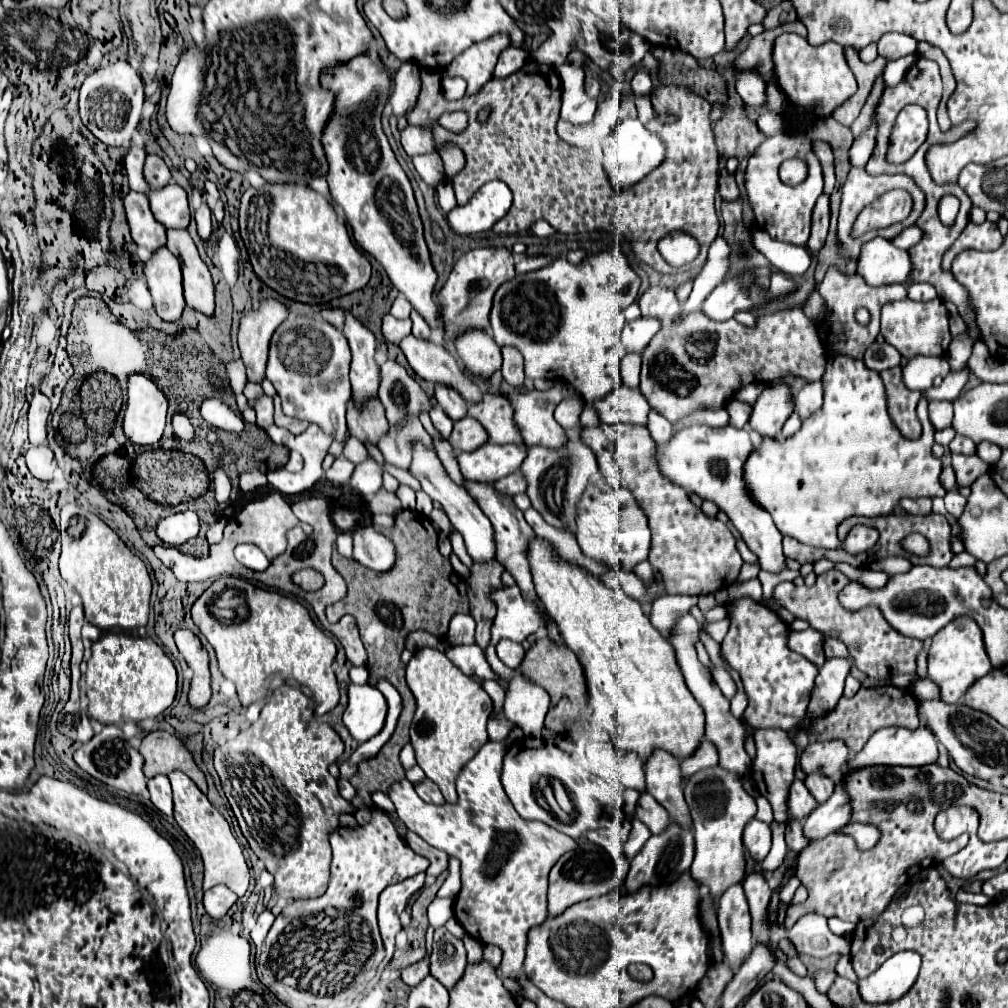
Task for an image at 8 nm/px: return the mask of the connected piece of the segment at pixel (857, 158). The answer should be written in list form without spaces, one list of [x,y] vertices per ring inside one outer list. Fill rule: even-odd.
[[[876,120],[872,122],[872,128],[866,130],[862,136],[858,136],[850,148],[850,164],[852,168],[864,168],[872,150],[874,150],[874,138],[876,138]]]

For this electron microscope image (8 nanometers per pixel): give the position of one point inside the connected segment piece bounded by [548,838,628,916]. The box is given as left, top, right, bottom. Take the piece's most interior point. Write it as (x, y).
(588, 871)

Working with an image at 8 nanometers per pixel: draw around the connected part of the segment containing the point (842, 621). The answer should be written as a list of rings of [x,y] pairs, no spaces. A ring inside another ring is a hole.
[[[830,570],[816,576],[814,586],[794,586],[792,582],[782,582],[774,590],[774,598],[796,618],[808,620],[814,630],[822,632],[824,636],[842,640],[854,660],[854,666],[866,676],[888,678],[894,674],[914,674],[916,656],[922,652],[922,642],[894,632],[894,628],[890,628],[890,624],[882,620],[878,608],[862,608],[856,612],[842,608],[838,604],[838,592],[846,586],[846,582],[848,578],[842,572]]]

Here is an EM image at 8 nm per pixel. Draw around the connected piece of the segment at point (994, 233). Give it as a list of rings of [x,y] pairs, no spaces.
[[[968,222],[966,228],[960,232],[958,240],[944,252],[942,256],[942,270],[950,270],[950,264],[954,260],[954,256],[966,248],[974,248],[974,250],[996,250],[1002,246],[1002,234],[998,232],[998,226],[994,222],[982,222],[982,224],[974,224]]]

